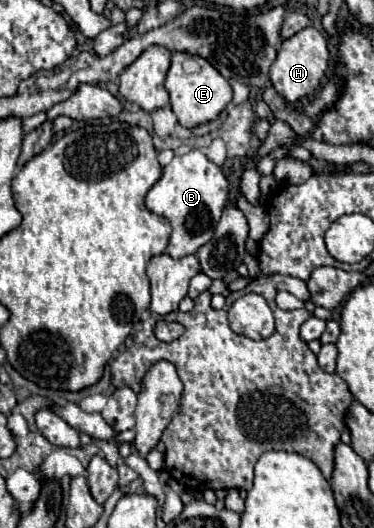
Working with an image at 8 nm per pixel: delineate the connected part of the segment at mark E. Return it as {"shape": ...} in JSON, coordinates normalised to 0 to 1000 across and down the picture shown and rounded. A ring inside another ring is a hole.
{"shape":[[[463,100],[457,131],[441,150],[441,169],[457,180],[463,214],[473,218],[479,233],[500,244],[575,229],[618,191],[612,153],[564,119],[548,119],[548,112],[527,112],[521,104],[495,100]]]}

